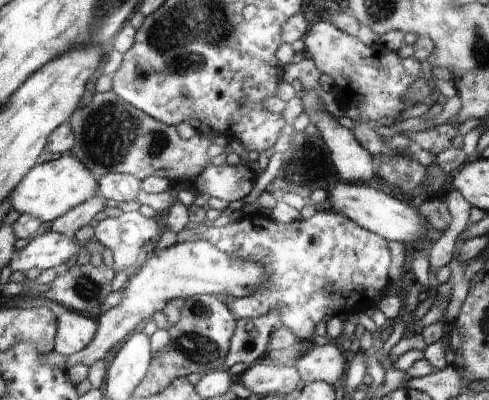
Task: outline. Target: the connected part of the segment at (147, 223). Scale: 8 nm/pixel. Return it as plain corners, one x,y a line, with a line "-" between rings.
140,211
124,212
117,217
102,215
94,227
95,239
113,253
117,272
131,267
147,241
158,241
164,230
162,219
147,217

